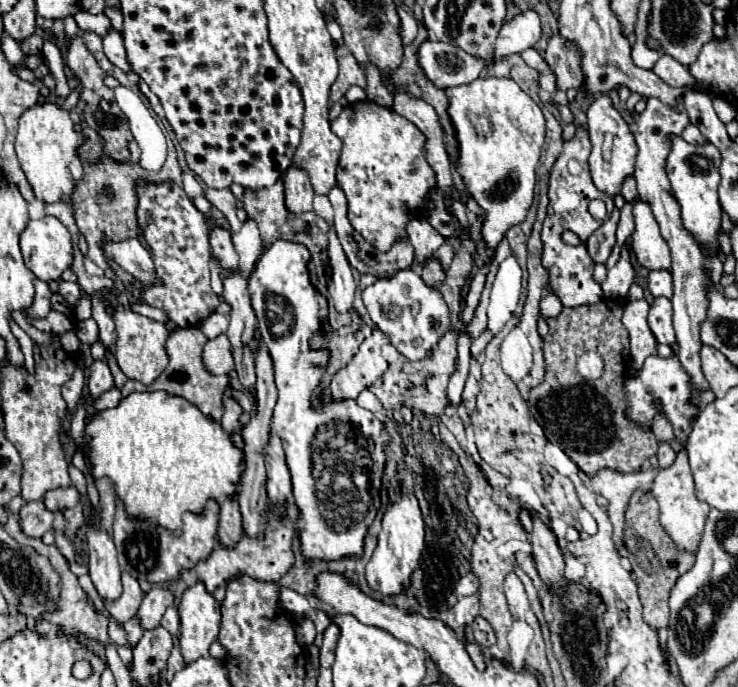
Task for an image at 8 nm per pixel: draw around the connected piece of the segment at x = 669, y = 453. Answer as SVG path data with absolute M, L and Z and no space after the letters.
M659 443L657 461L659 461L659 469L667 469L667 467L671 467L675 463L675 451L671 449L671 445Z

